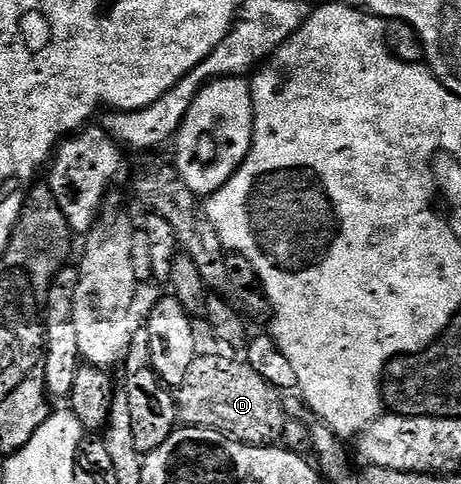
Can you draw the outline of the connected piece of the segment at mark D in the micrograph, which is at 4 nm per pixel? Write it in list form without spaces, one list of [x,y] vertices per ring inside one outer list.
[[[223,354],[197,357],[185,382],[177,389],[179,422],[206,430],[220,430],[247,446],[273,446],[281,439],[289,419],[280,391],[270,386],[245,360],[226,358]]]

